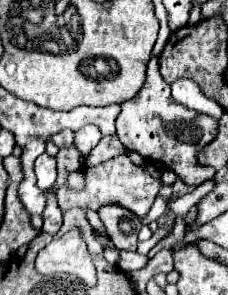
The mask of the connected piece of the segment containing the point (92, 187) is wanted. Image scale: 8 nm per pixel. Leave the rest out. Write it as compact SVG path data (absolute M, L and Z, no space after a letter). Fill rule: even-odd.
M119 155L97 167L89 167L85 171L85 189L81 193L73 193L67 187L59 187L57 201L59 201L61 211L67 211L71 207L89 207L89 209L97 211L105 203L117 203L117 205L131 209L135 215L139 215L143 219L149 213L159 189L161 189L159 179L153 179L145 169L133 165L125 155Z

